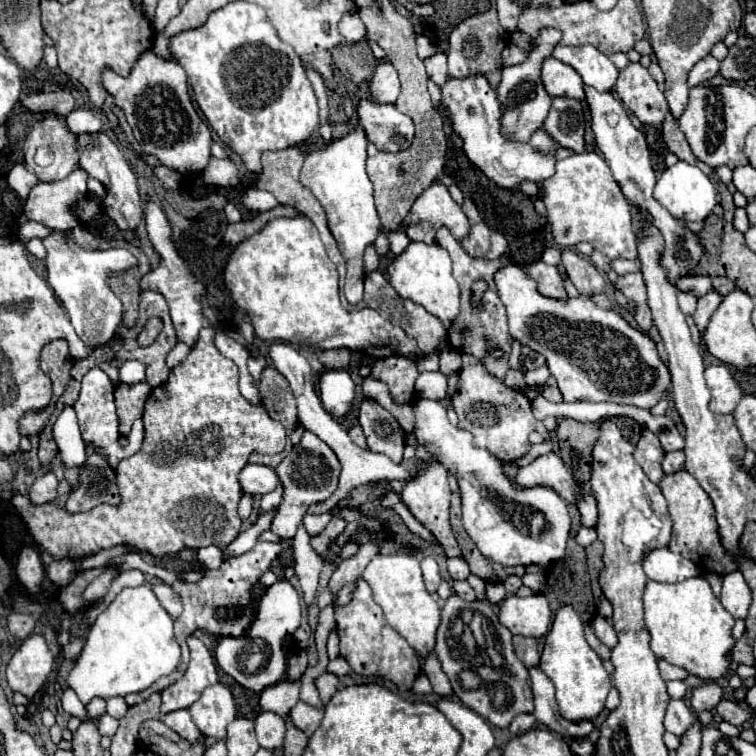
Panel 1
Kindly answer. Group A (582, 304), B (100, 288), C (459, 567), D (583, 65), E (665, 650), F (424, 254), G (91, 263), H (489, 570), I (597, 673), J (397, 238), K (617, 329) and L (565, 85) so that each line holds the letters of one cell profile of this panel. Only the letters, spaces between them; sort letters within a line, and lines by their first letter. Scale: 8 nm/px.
A K
B G
C
D
E
F
H
I
J
L

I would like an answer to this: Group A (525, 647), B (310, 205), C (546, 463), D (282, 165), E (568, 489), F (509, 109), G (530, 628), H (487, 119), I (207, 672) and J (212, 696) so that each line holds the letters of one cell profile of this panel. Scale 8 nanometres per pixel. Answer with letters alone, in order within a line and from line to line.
A
B D
C E
F
G
H
I
J

